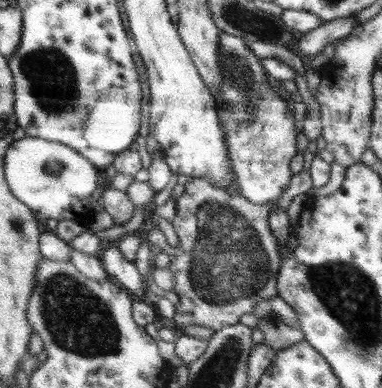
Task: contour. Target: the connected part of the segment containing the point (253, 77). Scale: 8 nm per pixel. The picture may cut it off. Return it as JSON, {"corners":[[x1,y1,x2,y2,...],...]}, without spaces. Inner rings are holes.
{"corners":[[220,31,217,61,221,71,221,84,215,92,216,105,219,105,218,119,224,131,224,137,227,137,228,156,238,180,237,184,241,187,241,195,253,205,266,204,268,201,276,203,289,186,292,176,291,159,299,153,297,151,298,131,295,128,295,117,299,110,286,94,269,84,261,58,253,54,253,50,247,46,243,38]]}

